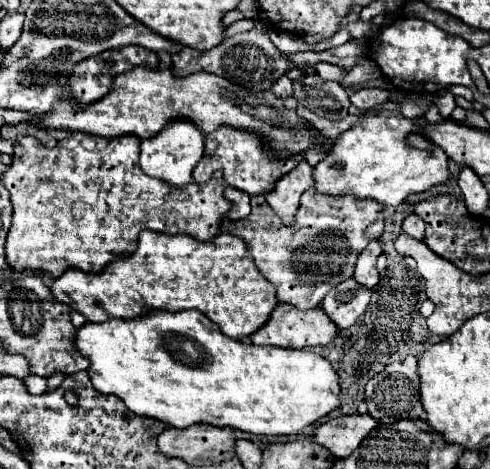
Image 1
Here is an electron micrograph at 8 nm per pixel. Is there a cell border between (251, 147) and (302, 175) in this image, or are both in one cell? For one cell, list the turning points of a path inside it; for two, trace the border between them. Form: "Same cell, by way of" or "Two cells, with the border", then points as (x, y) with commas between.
Two cells, with the border (265, 196), (271, 194), (275, 190), (275, 184), (281, 178), (284, 178), (284, 175), (290, 173), (292, 169), (295, 169), (302, 159), (305, 159)

